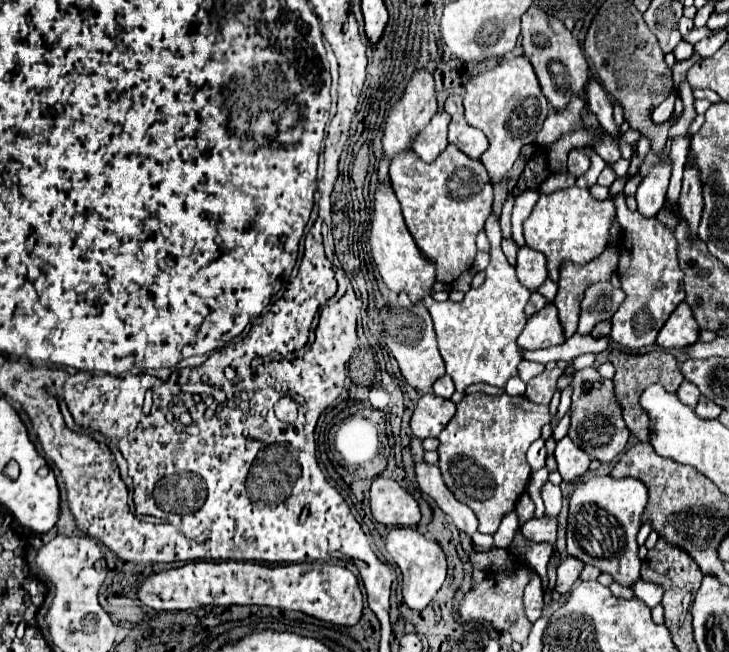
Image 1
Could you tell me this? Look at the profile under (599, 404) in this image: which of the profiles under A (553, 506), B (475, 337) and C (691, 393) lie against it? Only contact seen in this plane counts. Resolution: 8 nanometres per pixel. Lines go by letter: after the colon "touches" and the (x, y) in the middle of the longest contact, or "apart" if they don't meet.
A: apart
B: apart
C: apart

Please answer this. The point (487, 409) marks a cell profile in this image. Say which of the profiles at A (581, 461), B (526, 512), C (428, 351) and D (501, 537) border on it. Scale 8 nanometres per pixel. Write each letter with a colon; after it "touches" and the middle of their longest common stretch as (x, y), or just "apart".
A: apart
B: touches (517, 500)
C: apart
D: touches (501, 520)

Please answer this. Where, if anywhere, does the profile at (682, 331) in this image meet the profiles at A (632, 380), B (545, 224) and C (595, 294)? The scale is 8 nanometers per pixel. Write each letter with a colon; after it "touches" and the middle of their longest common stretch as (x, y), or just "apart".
A: touches (663, 348)
B: apart
C: apart

